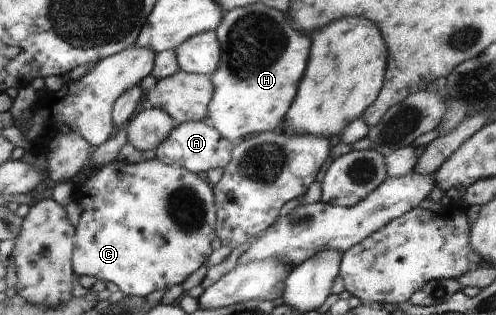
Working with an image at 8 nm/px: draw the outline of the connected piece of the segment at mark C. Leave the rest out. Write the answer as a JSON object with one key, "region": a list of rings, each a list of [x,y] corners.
{"region":[[[158,158],[140,163],[116,160],[111,161],[106,166],[99,165],[95,170],[92,170],[86,183],[80,185],[80,189],[82,192],[82,199],[80,199],[82,213],[77,225],[77,245],[73,255],[74,269],[79,276],[92,276],[96,279],[103,279],[105,282],[112,281],[126,295],[145,298],[152,291],[170,289],[173,285],[182,284],[196,269],[207,263],[207,259],[213,251],[212,241],[215,239],[217,211],[212,185],[201,179],[198,174],[188,171],[186,168],[162,163]]]}

